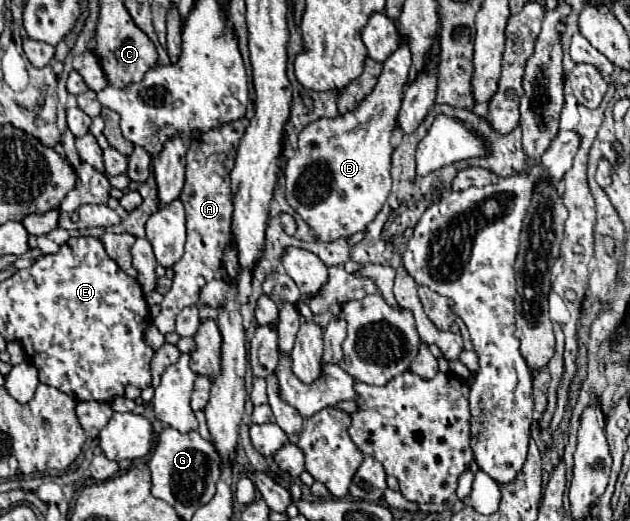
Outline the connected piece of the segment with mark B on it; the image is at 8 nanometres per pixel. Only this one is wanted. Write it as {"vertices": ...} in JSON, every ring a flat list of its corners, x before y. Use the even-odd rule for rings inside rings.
{"vertices":[[401,44,385,60,373,92,355,110,337,118,321,118,299,134,297,152,285,166,285,196,289,206,305,220,315,240,335,242,363,232,385,204,391,190,389,166,393,146,389,140,395,132,409,66,411,52]]}

